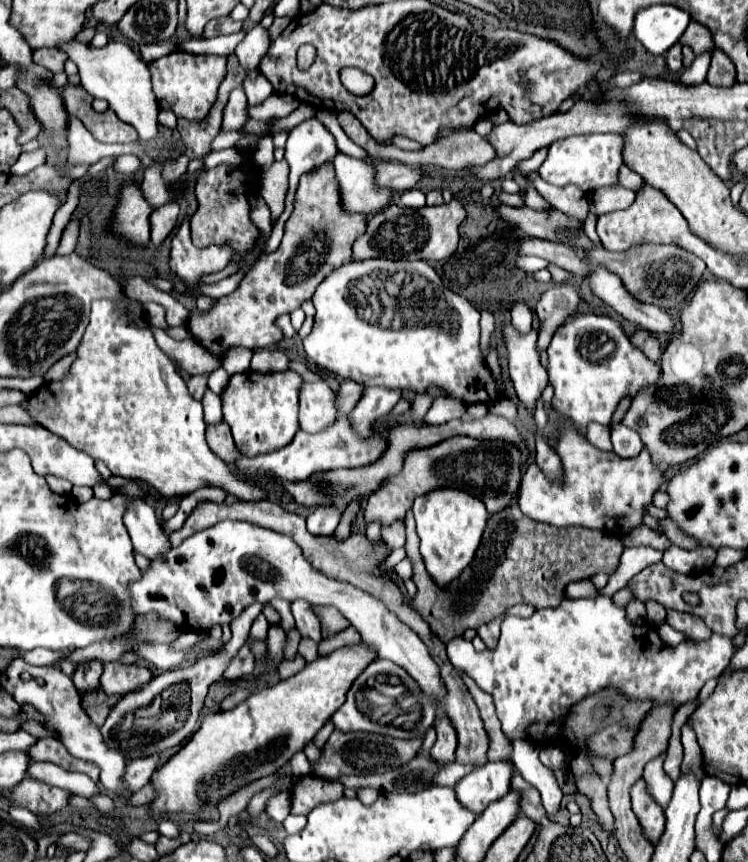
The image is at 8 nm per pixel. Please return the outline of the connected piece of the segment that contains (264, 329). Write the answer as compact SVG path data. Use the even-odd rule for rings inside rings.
M332 163L304 173L296 191L294 213L286 221L280 247L260 257L240 287L220 297L210 311L200 311L198 307L190 311L186 323L194 341L218 359L232 347L264 349L278 343L284 335L280 327L276 327L276 319L284 313L292 313L304 301L310 301L324 277L352 257L352 243L364 233L364 223L366 215L348 215L340 209L338 181Z

